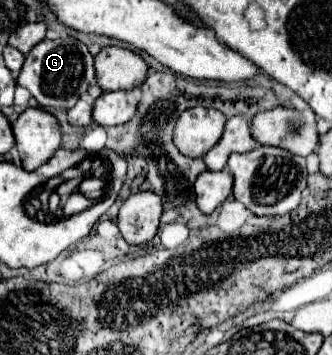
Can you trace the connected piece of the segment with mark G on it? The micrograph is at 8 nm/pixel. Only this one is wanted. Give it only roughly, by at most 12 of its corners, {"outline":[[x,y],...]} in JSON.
{"outline":[[73,36],[43,40],[17,78],[43,108],[71,108],[95,80]]}

